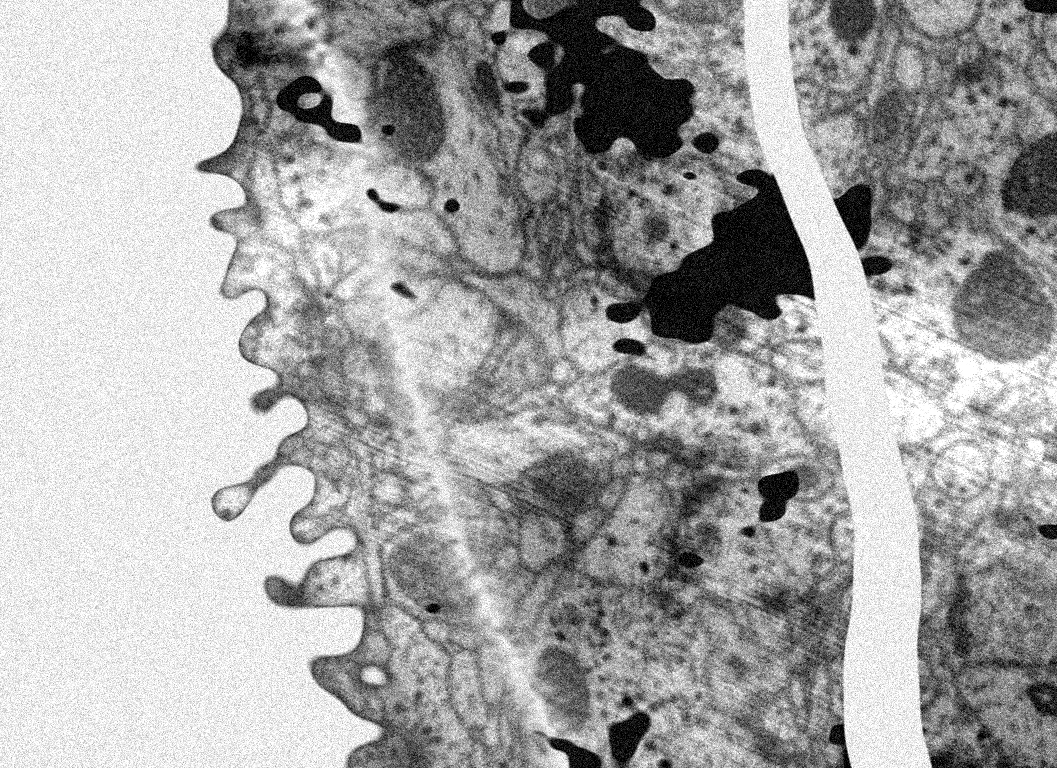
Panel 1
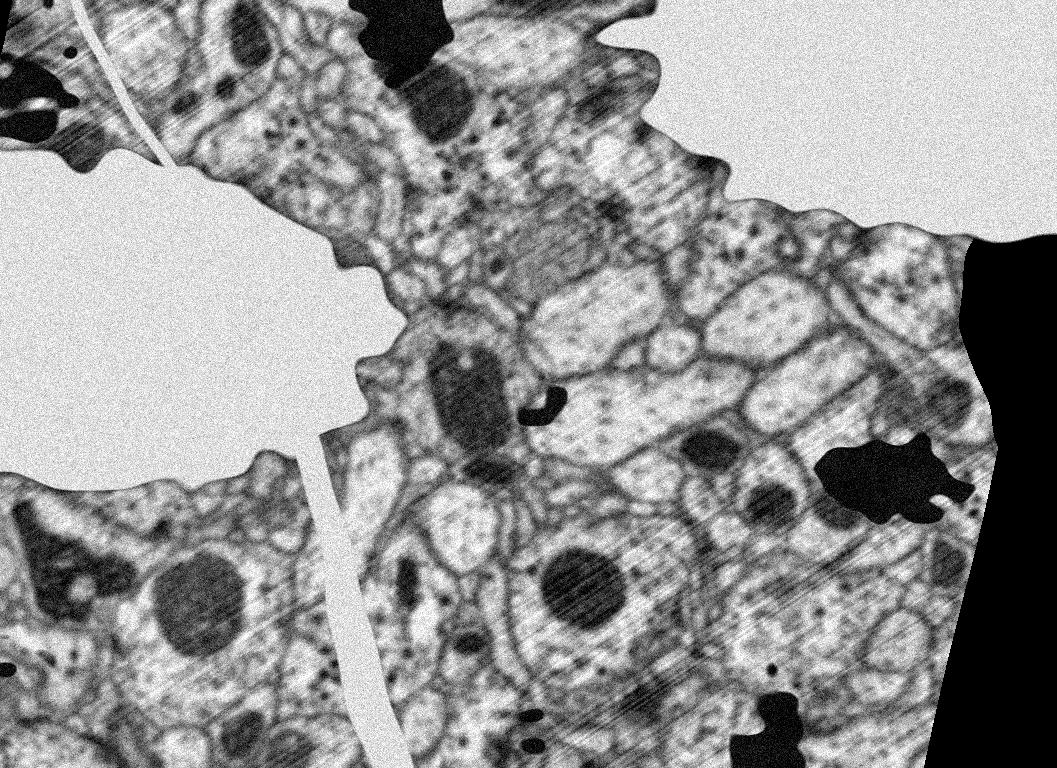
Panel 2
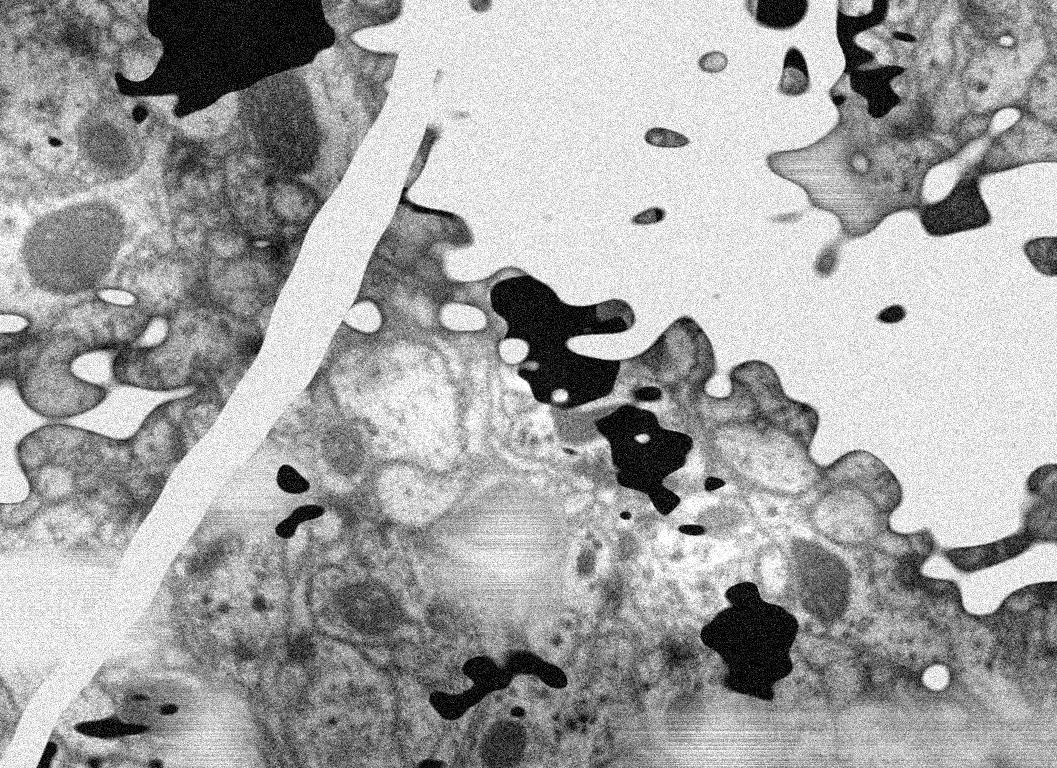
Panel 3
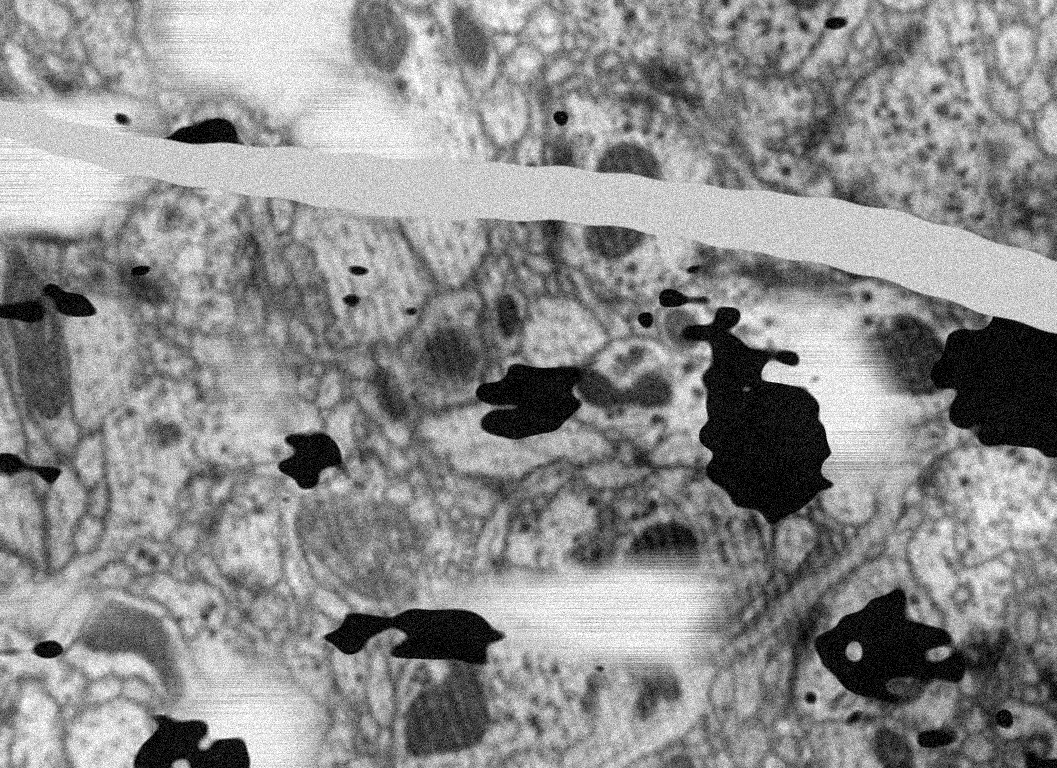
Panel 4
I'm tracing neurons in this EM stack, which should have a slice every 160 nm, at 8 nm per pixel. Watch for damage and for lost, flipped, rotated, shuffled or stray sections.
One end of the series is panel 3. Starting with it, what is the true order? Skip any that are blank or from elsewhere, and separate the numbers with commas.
3, 1, 4, 2

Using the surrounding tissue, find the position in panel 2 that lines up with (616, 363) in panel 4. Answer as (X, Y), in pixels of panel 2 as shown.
(441, 566)

